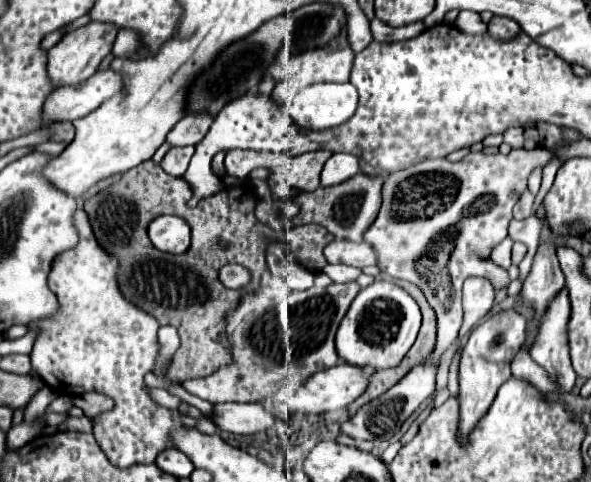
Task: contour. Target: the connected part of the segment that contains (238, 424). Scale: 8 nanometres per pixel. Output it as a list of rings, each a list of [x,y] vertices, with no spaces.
[[[219,403],[213,405],[209,417],[217,429],[235,435],[253,435],[275,423],[275,417],[261,403]]]

